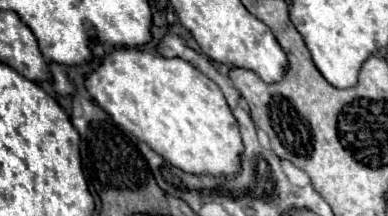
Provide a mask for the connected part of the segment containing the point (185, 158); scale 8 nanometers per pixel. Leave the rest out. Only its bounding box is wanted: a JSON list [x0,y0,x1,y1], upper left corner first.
[86,48,244,178]

